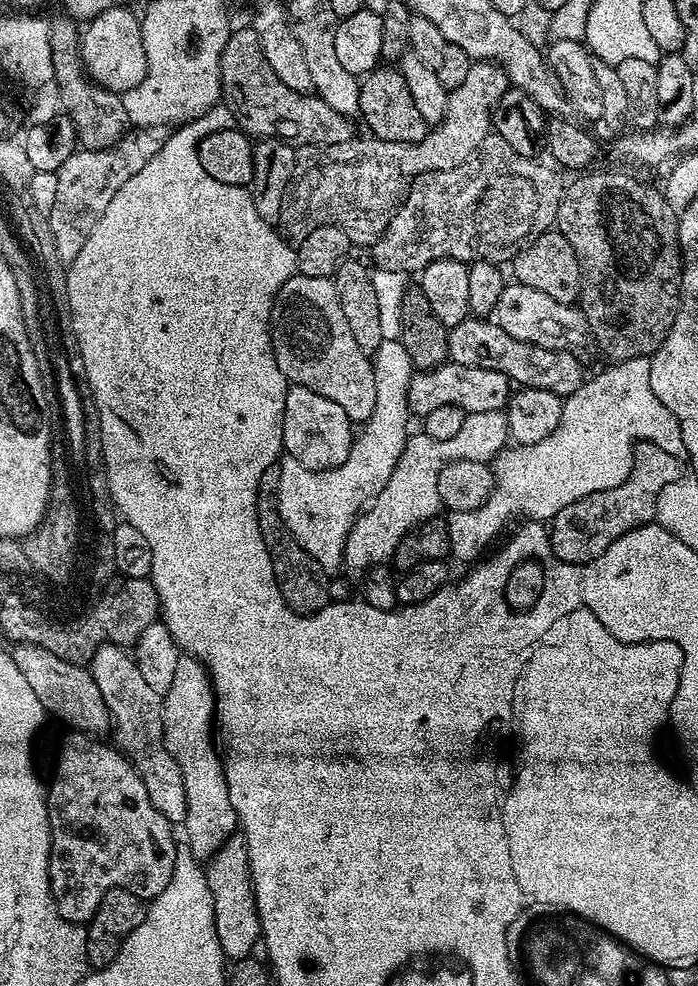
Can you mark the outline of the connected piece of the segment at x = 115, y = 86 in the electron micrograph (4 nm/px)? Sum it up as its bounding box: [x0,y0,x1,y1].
[80,6,146,94]

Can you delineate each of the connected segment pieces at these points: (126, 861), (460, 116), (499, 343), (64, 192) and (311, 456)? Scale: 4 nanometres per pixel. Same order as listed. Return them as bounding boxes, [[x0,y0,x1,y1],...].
[[46,734,177,926],[280,60,510,246],[448,318,586,398],[48,130,161,262],[282,384,354,472]]

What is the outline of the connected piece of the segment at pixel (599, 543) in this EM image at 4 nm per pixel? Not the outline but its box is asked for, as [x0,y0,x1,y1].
[550,455,682,565]

